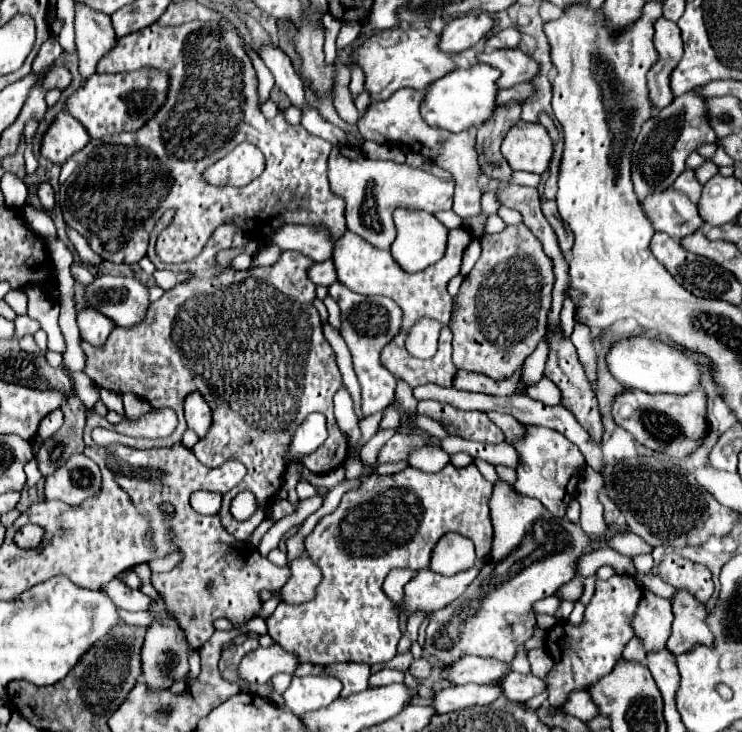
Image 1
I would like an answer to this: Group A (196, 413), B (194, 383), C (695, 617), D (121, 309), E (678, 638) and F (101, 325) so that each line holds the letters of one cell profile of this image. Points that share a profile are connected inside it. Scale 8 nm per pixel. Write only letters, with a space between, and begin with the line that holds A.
A
B
C E
D
F

